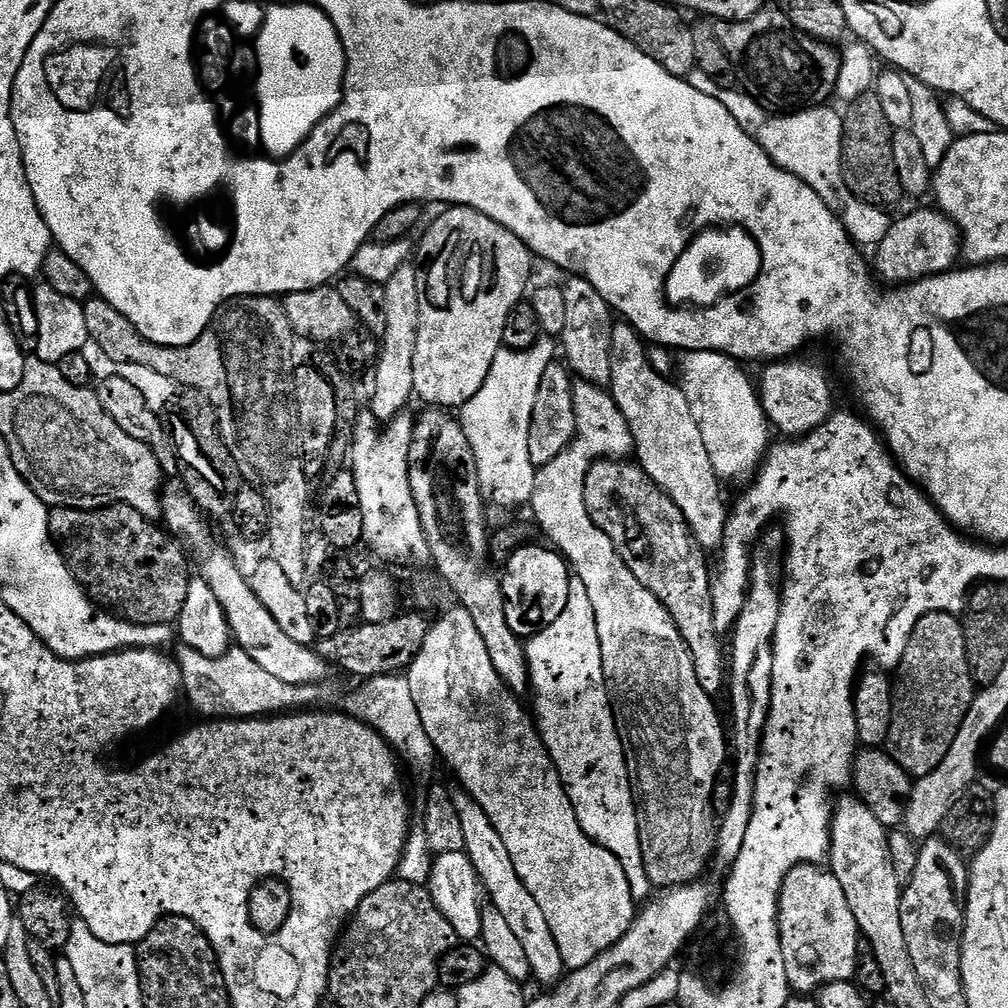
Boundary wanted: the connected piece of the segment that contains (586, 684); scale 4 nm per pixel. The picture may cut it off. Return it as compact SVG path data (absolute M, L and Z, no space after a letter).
M570 575L570 598L566 598L566 610L558 614L558 622L550 622L550 626L527 641L524 653L528 659L530 692L536 695L534 716L540 737L548 747L554 766L560 771L566 794L572 798L574 814L585 834L622 862L632 897L638 902L647 901L654 889L641 862L641 836L636 805L630 802L628 763L622 755L612 703L608 700L608 687L602 670L602 646L598 646L598 622L594 622L594 606L590 603L590 594L586 594L586 586L582 586L582 578Z

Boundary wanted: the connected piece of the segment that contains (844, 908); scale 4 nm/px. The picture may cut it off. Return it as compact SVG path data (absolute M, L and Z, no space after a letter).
M799 864L786 874L780 891L780 941L788 987L793 993L812 994L828 983L851 981L856 975L856 951L860 938L854 910L850 910L850 902L846 902L842 882L838 882L831 870L818 864Z

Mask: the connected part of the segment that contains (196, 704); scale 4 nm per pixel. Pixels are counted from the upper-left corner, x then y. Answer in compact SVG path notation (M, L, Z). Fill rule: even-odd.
M185 646L174 655L180 670L183 695L188 695L192 708L204 718L267 718L273 714L288 714L293 710L308 710L320 700L321 685L291 684L274 678L246 650L232 646L220 657L207 657Z

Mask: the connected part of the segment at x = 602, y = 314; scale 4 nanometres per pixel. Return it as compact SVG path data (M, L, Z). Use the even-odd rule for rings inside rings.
M579 278L569 279L569 284L563 285L566 298L566 330L562 337L562 356L567 367L579 379L597 384L598 387L607 389L612 382L612 325L614 313L608 304L590 286L590 282Z

